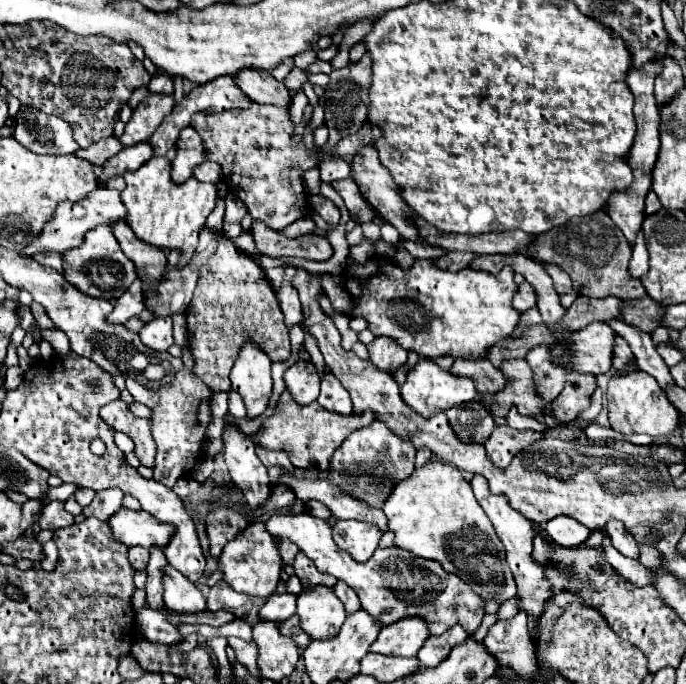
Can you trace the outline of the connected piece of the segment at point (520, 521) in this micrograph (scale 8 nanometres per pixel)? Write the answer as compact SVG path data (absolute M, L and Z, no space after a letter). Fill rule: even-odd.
M472 479L472 489L474 489L474 495L476 495L478 503L486 511L486 515L490 517L490 521L492 521L492 525L496 529L496 535L500 537L500 541L506 547L506 561L508 561L508 565L510 565L510 569L514 573L514 579L516 579L516 585L518 585L518 595L520 595L518 609L524 609L528 613L528 617L530 617L530 633L534 635L538 617L540 617L542 607L544 607L544 601L548 601L552 597L552 585L546 581L544 569L532 559L532 539L536 535L534 529L532 529L532 521L526 519L520 511L512 509L510 501L506 501L504 495L494 495L490 491L486 479Z

